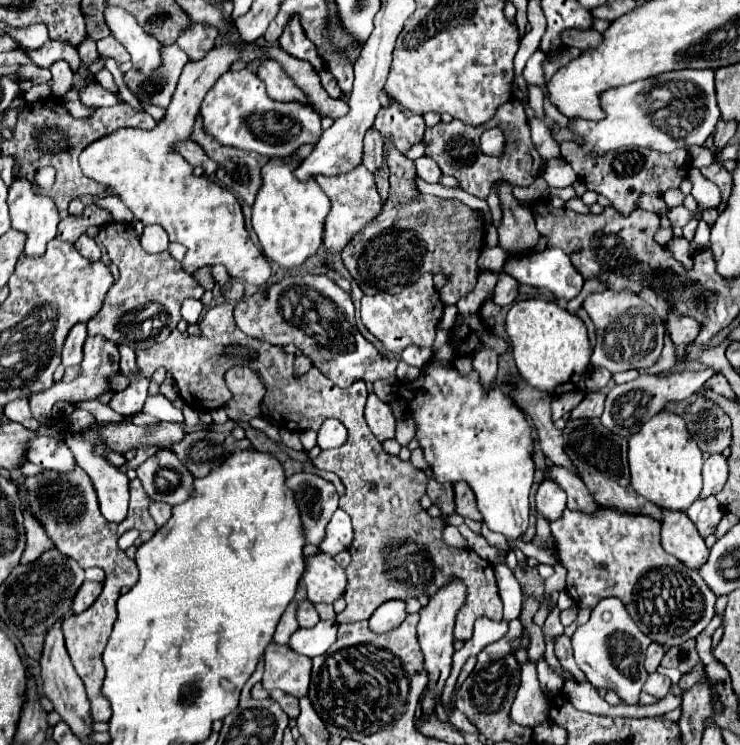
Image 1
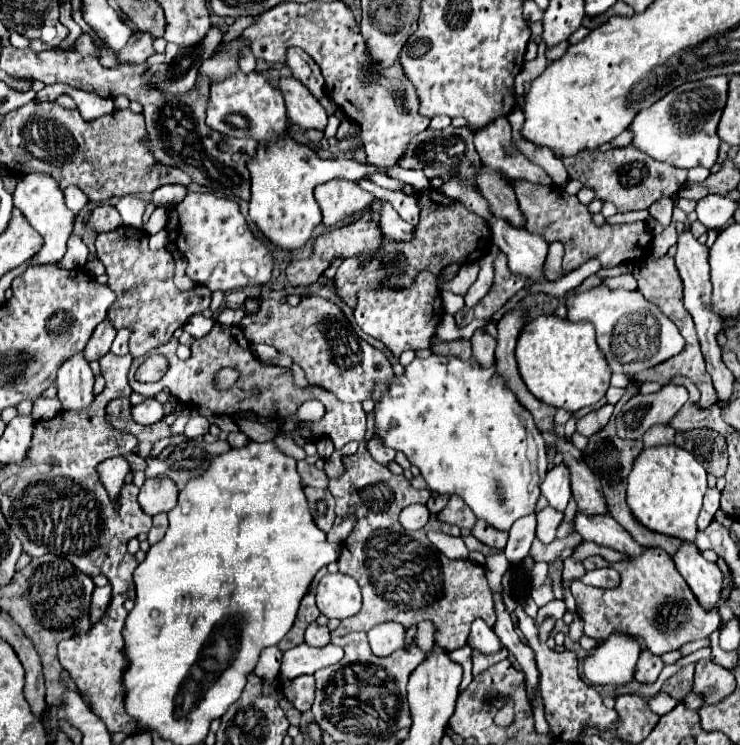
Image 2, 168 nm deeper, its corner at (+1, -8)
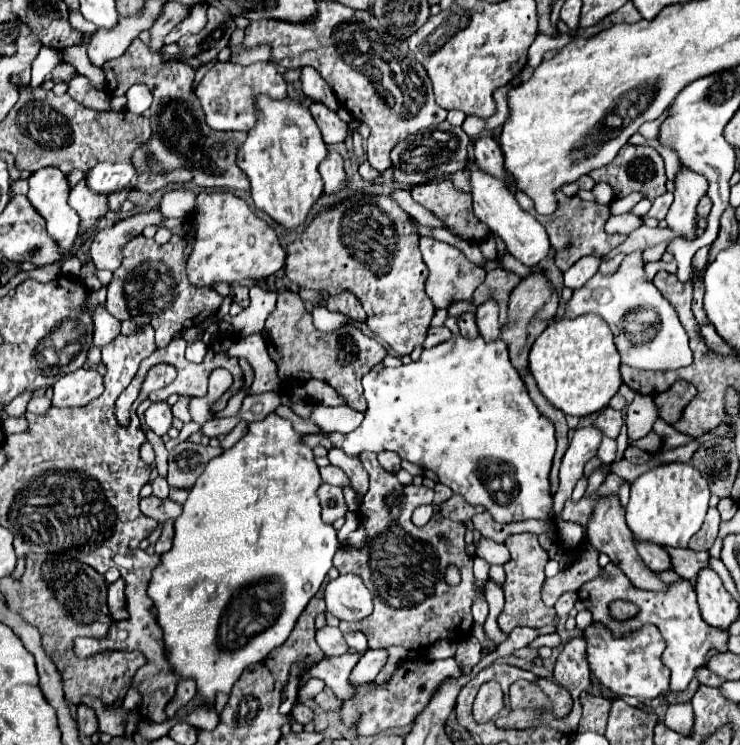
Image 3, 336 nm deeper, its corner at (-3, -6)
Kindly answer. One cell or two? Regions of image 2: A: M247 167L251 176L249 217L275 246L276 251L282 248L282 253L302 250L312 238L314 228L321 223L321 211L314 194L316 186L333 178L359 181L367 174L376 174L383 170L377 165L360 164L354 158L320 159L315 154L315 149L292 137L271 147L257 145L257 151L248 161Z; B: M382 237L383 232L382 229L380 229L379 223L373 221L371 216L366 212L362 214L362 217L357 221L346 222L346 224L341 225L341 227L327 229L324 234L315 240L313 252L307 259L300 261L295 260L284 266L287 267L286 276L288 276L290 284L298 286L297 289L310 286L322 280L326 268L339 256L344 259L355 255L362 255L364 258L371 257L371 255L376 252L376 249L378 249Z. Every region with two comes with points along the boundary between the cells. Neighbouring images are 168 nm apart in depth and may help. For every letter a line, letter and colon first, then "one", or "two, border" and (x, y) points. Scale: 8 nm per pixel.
A: one
B: one

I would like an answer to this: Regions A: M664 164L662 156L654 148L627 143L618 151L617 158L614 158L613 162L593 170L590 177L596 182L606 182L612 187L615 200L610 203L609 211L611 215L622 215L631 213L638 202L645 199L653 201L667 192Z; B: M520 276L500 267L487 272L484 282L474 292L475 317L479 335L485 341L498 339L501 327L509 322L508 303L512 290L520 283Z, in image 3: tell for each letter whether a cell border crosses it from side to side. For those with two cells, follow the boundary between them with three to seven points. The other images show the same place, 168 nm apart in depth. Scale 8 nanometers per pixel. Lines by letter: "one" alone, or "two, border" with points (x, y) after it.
A: two, border (647, 198), (642, 191), (636, 190), (615, 199)
B: two, border (477, 306), (486, 299), (492, 298), (497, 303), (498, 323), (501, 326)

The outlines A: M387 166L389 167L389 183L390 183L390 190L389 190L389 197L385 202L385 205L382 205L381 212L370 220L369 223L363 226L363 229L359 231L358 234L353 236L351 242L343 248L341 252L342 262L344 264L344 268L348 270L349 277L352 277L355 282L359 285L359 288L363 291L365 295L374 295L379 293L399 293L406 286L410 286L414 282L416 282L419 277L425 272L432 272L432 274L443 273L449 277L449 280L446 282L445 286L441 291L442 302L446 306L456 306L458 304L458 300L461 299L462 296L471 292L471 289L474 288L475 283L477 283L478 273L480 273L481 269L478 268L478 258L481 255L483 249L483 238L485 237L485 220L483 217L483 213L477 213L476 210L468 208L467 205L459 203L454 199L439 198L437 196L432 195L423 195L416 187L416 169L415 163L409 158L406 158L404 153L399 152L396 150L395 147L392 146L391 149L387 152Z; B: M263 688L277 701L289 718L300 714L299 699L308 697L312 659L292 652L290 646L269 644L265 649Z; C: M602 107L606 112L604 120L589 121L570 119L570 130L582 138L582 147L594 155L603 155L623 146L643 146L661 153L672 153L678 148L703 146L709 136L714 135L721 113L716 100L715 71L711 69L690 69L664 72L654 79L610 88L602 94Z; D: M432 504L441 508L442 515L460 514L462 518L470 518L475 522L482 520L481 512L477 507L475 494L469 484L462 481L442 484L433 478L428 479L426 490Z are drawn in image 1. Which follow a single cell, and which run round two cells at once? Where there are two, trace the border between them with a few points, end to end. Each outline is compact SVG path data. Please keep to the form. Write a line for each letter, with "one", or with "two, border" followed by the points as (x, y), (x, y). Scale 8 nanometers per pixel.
A: one
B: two, border (269, 691), (273, 688), (282, 689), (298, 699)
C: one
D: two, border (454, 483), (452, 490), (455, 512)

